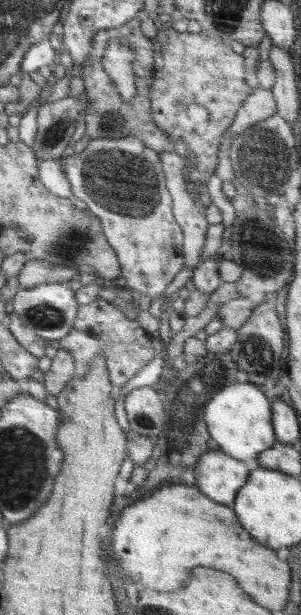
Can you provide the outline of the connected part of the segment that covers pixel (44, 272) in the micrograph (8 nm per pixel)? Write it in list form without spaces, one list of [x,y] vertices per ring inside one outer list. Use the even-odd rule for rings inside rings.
[[[32,259],[22,266],[18,281],[21,289],[27,290],[46,283],[67,283],[79,273],[81,271],[78,267],[66,267]]]

